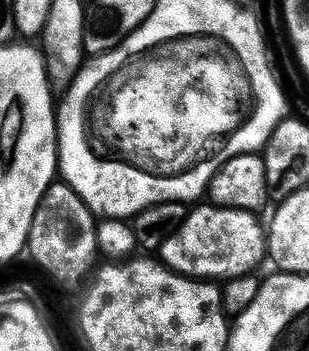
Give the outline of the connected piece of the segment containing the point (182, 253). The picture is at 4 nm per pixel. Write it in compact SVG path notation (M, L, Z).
M195 206L184 225L162 246L161 262L179 275L203 281L225 281L257 272L268 255L268 235L252 211Z

